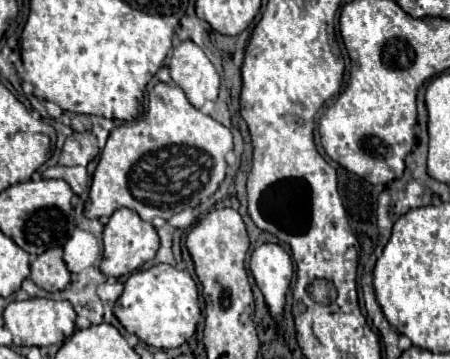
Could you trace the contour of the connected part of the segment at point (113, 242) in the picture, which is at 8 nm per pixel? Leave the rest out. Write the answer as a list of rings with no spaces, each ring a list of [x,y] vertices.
[[[128,208],[116,210],[112,214],[110,222],[104,226],[102,235],[104,252],[100,270],[106,276],[114,276],[114,278],[140,270],[146,262],[150,262],[156,256],[156,250],[160,244],[154,226],[150,222],[144,222],[134,210],[128,210]]]

